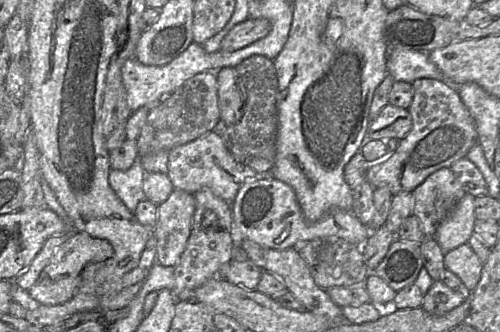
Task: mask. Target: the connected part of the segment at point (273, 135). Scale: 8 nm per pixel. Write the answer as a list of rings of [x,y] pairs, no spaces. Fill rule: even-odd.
[[[253,55],[235,67],[238,84],[244,99],[241,119],[222,132],[222,139],[230,154],[256,173],[268,172],[274,166],[278,137],[277,91],[278,79],[274,60]]]

